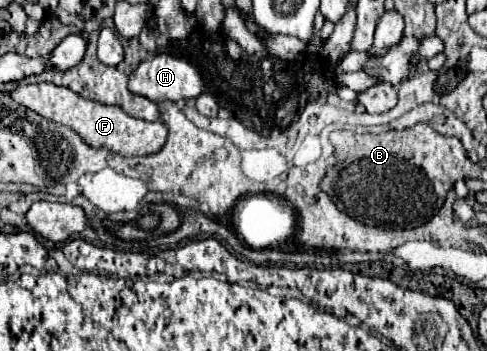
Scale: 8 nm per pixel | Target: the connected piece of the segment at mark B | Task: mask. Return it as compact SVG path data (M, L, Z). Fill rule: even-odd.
M419 123L411 129L403 131L387 131L387 133L353 133L353 131L333 131L329 141L335 147L337 163L323 177L321 191L325 191L343 213L351 219L383 229L413 229L427 223L445 201L447 191L453 187L457 179L461 179L463 163L467 163L467 153L459 139L439 135L427 123Z

